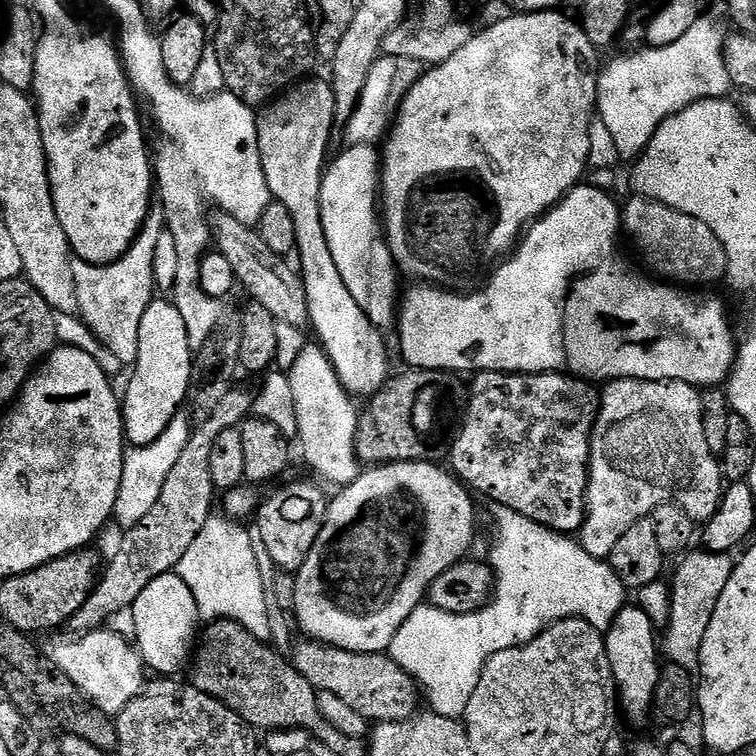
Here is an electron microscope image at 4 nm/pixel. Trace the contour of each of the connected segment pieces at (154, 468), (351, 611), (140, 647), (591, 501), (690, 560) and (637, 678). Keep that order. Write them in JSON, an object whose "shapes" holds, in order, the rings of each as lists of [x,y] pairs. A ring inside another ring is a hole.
{"shapes":[[[[177,418],[166,426],[163,434],[152,444],[145,448],[133,447],[124,457],[122,466],[122,486],[118,486],[118,498],[116,499],[115,523],[121,524],[126,530],[138,526],[154,510],[154,502],[158,502],[158,494],[162,494],[162,486],[169,476],[170,470],[174,470],[174,462],[178,462],[178,454],[182,454],[184,447],[188,445],[188,439],[192,437],[193,425],[187,424],[183,418]]],[[[423,459],[369,467],[353,484],[341,487],[336,492],[337,496],[331,497],[322,530],[318,534],[306,562],[294,576],[296,581],[294,617],[296,616],[297,622],[300,623],[301,630],[309,636],[305,636],[309,641],[319,642],[321,645],[342,652],[387,653],[394,642],[394,634],[398,634],[402,622],[406,622],[406,618],[410,618],[413,610],[421,607],[434,578],[438,578],[438,574],[450,570],[450,566],[459,564],[471,553],[468,551],[471,550],[472,543],[476,540],[476,504],[472,501],[473,493],[461,484],[447,467],[439,468],[436,464],[428,463],[427,459]]],[[[175,572],[158,576],[138,596],[130,611],[134,614],[136,649],[149,671],[171,677],[187,665],[200,630],[199,612],[194,594]]],[[[609,380],[599,393],[600,407],[592,428],[588,459],[588,510],[578,533],[578,543],[599,560],[608,560],[622,534],[639,520],[651,517],[658,506],[677,504],[690,518],[707,522],[720,508],[726,481],[717,453],[706,446],[704,433],[704,401],[699,388],[686,382],[663,380]]],[[[692,550],[679,561],[676,573],[670,579],[670,599],[672,605],[668,611],[666,631],[662,636],[662,652],[671,663],[682,666],[693,674],[700,670],[700,647],[706,634],[706,626],[710,626],[710,618],[714,618],[714,610],[718,606],[718,598],[722,598],[722,590],[726,590],[726,582],[730,582],[730,574],[734,567],[733,557],[726,553],[712,553],[707,550]]],[[[626,606],[614,618],[614,622],[606,629],[604,645],[610,658],[610,670],[616,680],[618,704],[624,712],[640,724],[651,713],[656,698],[656,687],[662,667],[662,656],[658,651],[658,632],[652,619],[639,606]],[[657,652],[657,653],[656,653]]]]}

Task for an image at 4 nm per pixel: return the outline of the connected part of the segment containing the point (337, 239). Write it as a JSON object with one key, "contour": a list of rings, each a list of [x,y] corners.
{"contour":[[[354,146],[335,158],[325,169],[320,187],[319,209],[327,246],[342,282],[362,307],[370,322],[382,332],[395,327],[398,320],[398,269],[392,259],[380,223],[379,187],[382,158],[370,146]]]}

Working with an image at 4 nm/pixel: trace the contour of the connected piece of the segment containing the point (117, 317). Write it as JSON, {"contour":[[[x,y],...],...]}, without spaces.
{"contour":[[[160,206],[149,207],[148,217],[144,220],[144,226],[136,238],[132,249],[120,260],[113,264],[87,264],[85,260],[73,259],[72,273],[74,274],[74,286],[78,290],[78,316],[87,324],[88,329],[111,350],[118,362],[125,366],[135,365],[138,358],[138,334],[142,326],[142,314],[152,305],[154,293],[152,287],[156,284],[156,259],[158,259],[158,238],[165,232],[164,211]]]}

